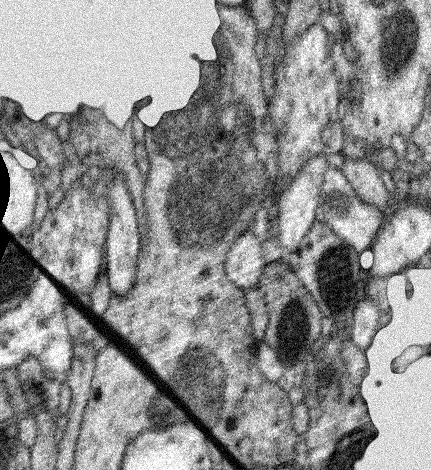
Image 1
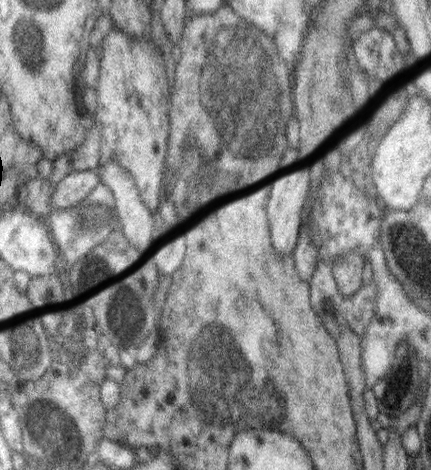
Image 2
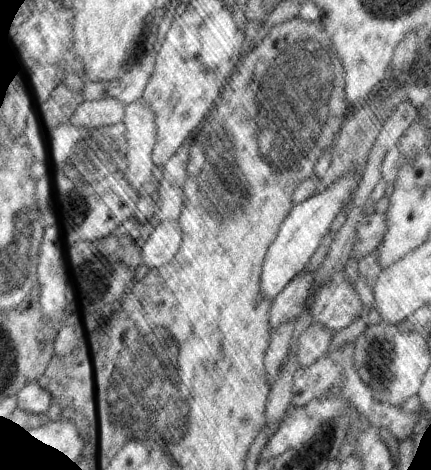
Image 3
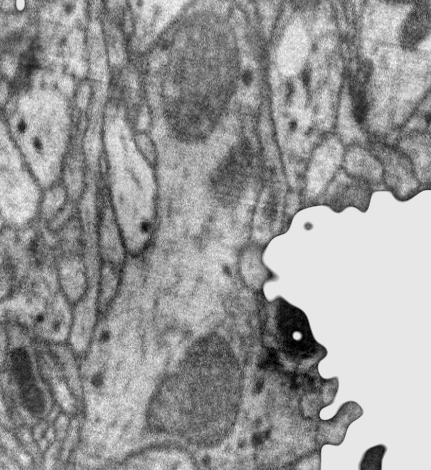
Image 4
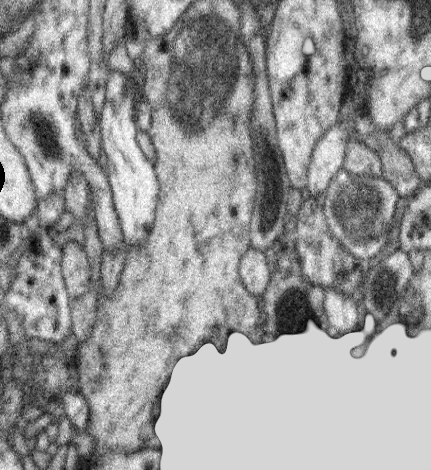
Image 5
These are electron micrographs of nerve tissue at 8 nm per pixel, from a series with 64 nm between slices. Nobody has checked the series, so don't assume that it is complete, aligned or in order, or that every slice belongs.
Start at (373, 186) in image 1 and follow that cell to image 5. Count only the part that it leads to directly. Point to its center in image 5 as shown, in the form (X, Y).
(360, 161)

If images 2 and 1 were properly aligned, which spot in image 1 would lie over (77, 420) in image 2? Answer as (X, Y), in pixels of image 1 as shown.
(330, 448)

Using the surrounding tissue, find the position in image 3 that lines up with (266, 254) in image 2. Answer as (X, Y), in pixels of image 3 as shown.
(245, 294)

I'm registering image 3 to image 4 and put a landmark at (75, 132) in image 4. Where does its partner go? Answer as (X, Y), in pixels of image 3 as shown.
(378, 206)

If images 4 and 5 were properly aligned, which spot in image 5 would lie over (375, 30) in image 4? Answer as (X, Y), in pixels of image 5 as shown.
(375, 30)

